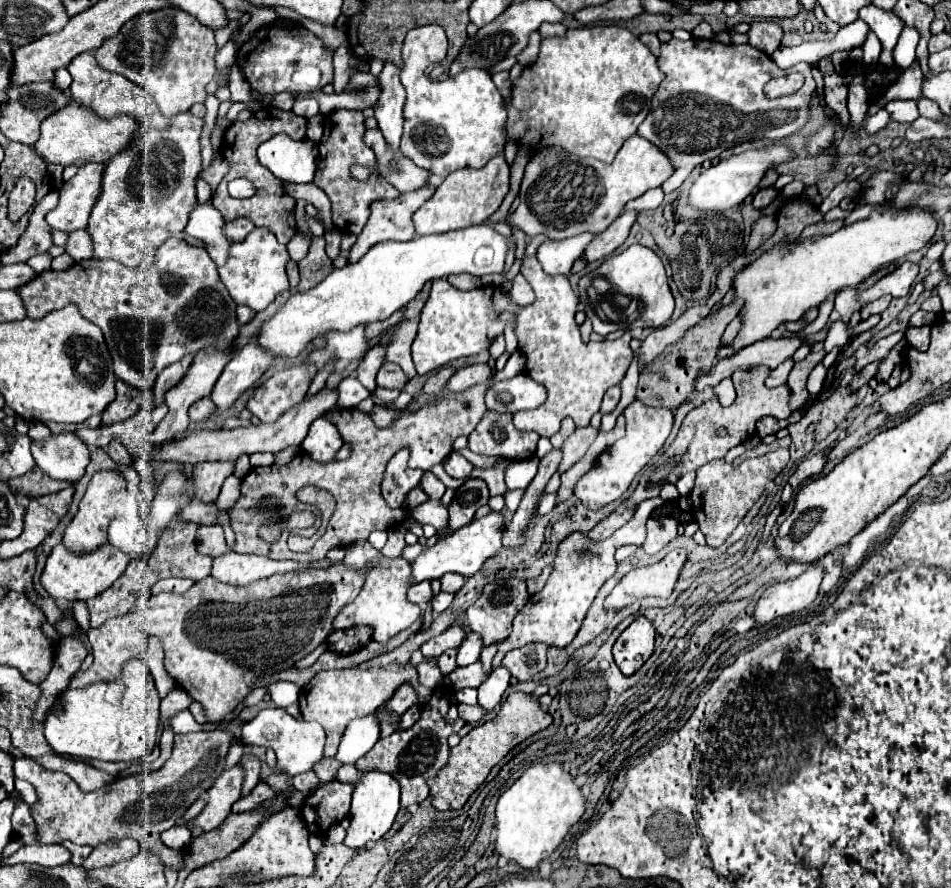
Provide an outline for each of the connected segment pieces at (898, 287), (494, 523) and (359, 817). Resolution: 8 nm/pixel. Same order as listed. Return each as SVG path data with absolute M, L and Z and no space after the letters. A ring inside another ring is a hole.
M905 261L905 263L899 265L899 269L895 269L887 277L879 279L873 287L869 287L863 293L857 293L855 287L853 287L853 291L851 291L851 287L841 289L835 295L835 307L833 307L833 313L829 317L829 323L837 321L837 319L849 321L851 315L855 311L859 311L865 303L875 301L875 299L879 299L883 295L893 295L893 297L905 297L905 295L909 295L911 285L913 285L917 273L919 273L919 265L913 263L913 261ZM849 297L853 297L853 299L849 301ZM837 299L841 299L841 301L837 301ZM837 307L845 307L845 309L837 309Z
M489 513L487 517L473 519L471 525L465 525L463 529L457 529L455 533L437 541L435 545L423 547L421 555L411 563L411 585L417 585L421 581L441 579L445 573L459 573L463 577L469 577L471 573L477 573L489 557L499 553L501 533L503 533L501 513Z
M343 765L337 773L337 781L351 783L355 787L353 789L353 805L351 805L351 813L349 813L351 825L347 829L347 837L343 843L347 843L347 847L359 851L365 847L367 841L377 841L391 829L395 815L399 811L401 787L391 773L383 773L383 771L375 771L375 769L361 773L355 765Z

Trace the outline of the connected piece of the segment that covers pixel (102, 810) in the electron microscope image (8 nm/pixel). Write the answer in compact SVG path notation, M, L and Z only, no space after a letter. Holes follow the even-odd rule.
M219 729L175 735L173 753L159 771L115 779L103 789L91 793L81 791L71 781L69 775L59 771L49 771L31 757L17 759L13 771L17 779L29 781L39 795L39 803L31 807L37 823L39 843L61 843L69 839L77 845L97 847L107 841L119 841L131 837L137 839L143 849L161 855L163 863L175 865L175 869L179 869L183 853L165 847L159 835L171 825L179 823L183 813L193 805L193 801L211 787L211 781L215 781L215 777L219 777L231 741L233 733ZM151 797L153 803L149 801Z

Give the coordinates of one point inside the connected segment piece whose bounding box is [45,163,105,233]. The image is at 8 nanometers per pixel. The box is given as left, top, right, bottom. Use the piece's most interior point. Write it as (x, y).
(76, 199)

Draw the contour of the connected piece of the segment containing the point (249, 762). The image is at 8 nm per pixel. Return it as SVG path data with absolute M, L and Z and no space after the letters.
M243 755L239 765L245 771L243 787L241 787L241 797L247 797L255 789L255 785L261 781L261 761L255 755Z

